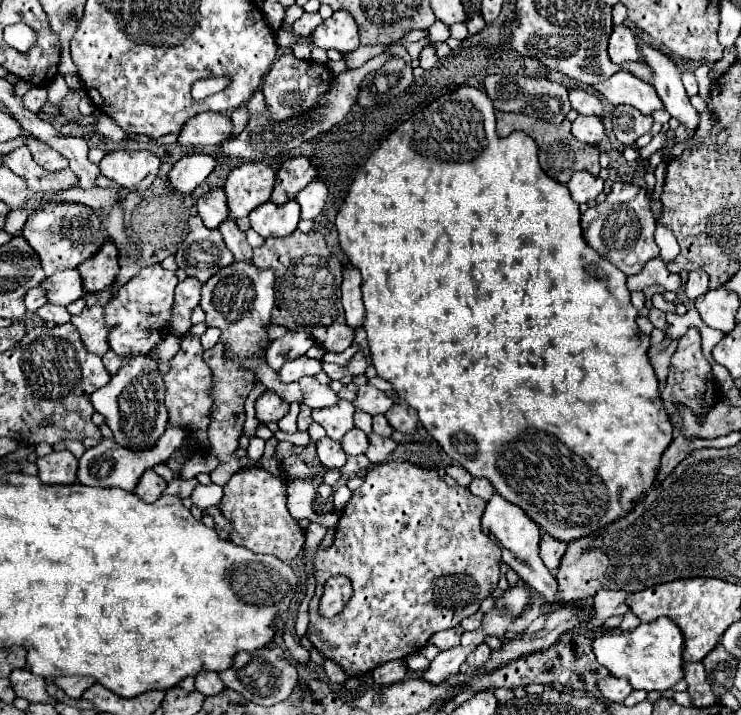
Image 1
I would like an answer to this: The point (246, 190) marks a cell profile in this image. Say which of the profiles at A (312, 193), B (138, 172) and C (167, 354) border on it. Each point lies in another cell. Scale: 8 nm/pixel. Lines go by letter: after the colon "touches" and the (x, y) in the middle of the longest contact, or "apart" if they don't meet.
A: apart
B: apart
C: apart

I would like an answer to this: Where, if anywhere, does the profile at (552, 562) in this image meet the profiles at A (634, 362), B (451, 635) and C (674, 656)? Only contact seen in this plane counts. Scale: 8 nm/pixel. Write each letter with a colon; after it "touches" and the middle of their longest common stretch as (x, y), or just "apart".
A: touches (554, 537)
B: apart
C: apart

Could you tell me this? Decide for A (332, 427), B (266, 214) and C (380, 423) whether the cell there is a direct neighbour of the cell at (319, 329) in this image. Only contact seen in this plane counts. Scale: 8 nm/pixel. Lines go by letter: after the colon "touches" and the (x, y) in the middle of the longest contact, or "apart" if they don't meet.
A: apart
B: touches (281, 236)
C: apart

